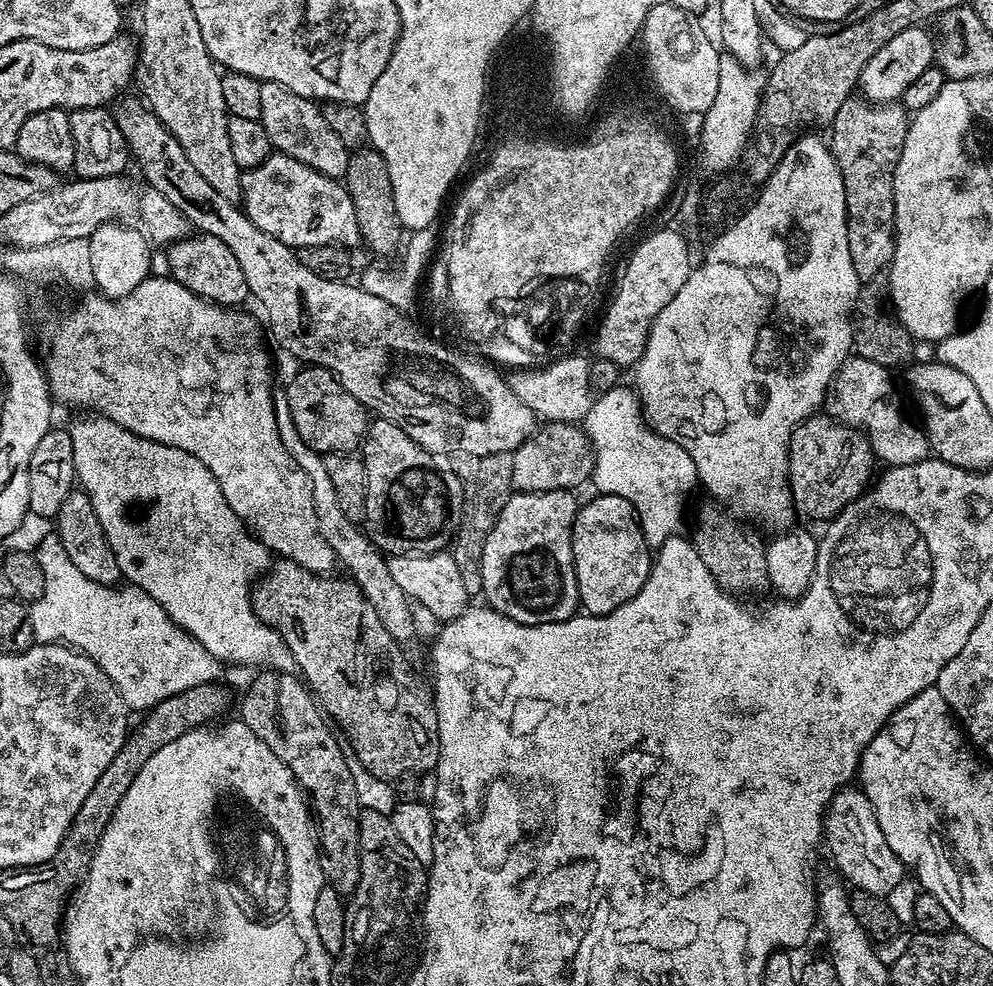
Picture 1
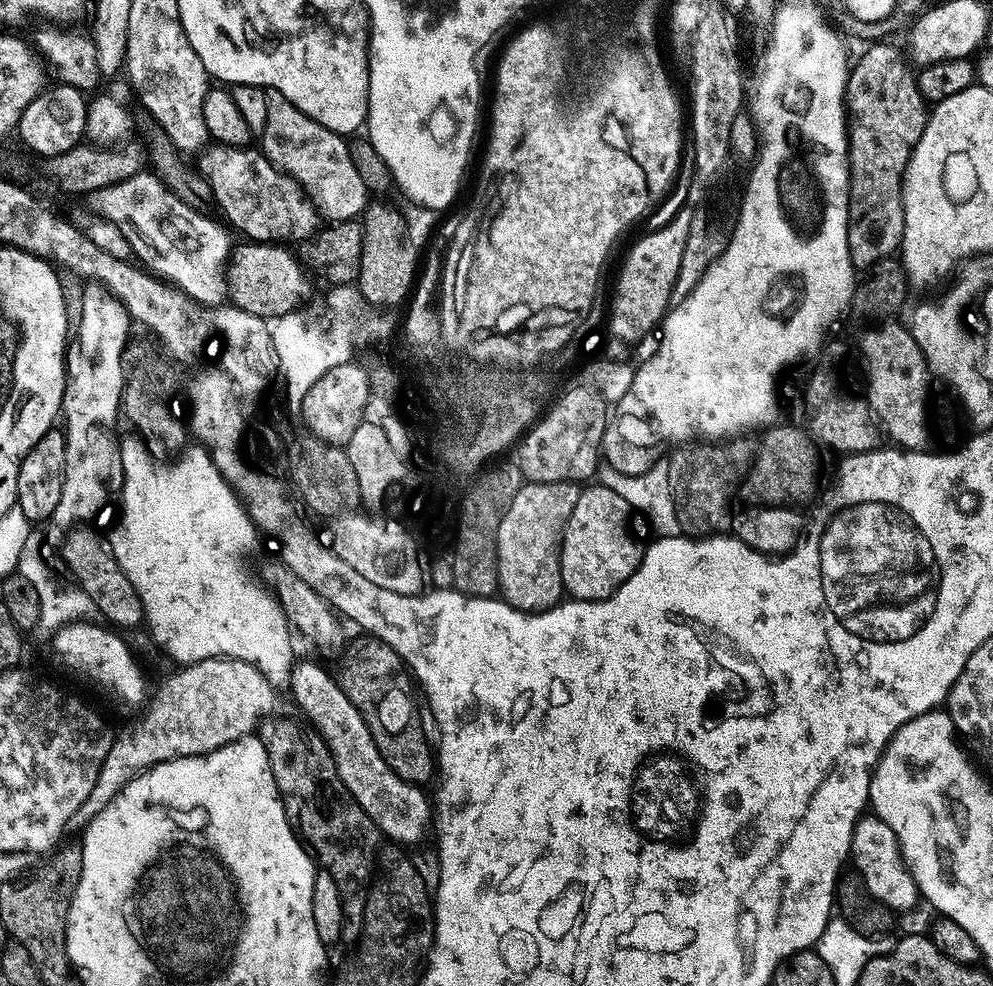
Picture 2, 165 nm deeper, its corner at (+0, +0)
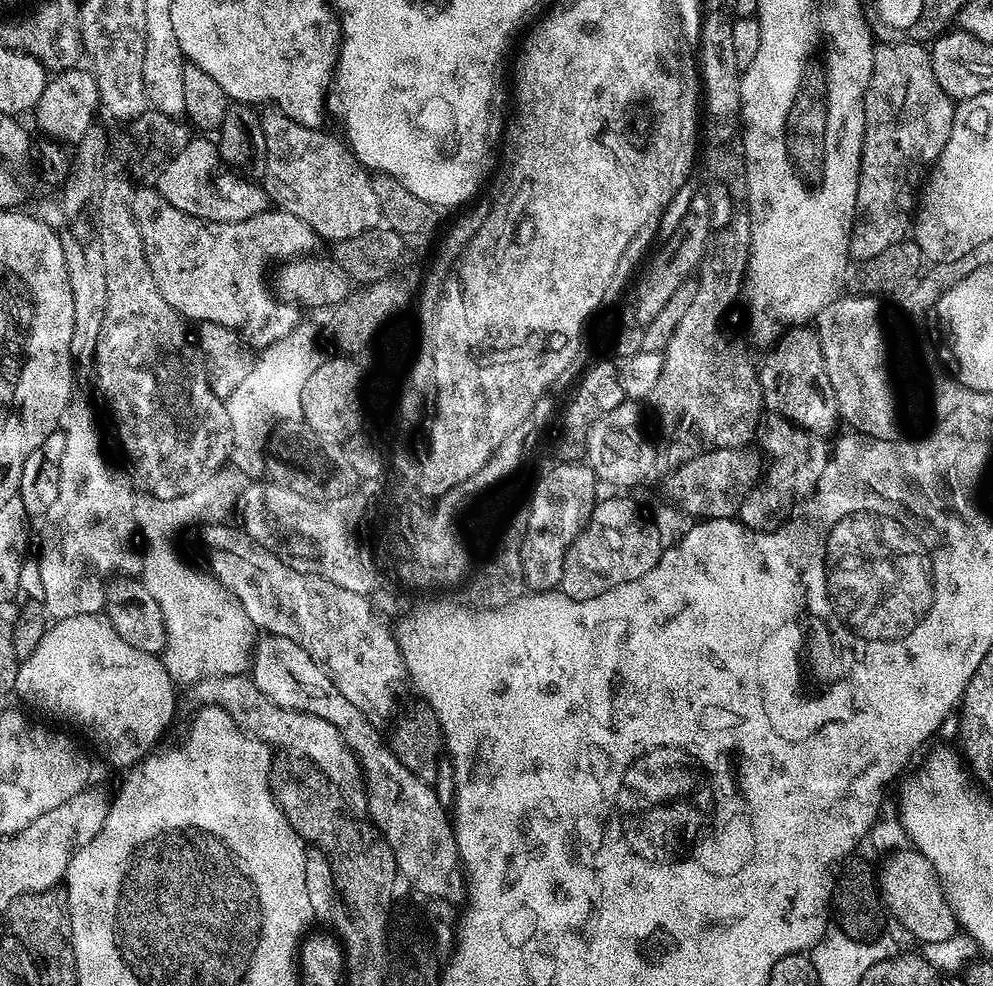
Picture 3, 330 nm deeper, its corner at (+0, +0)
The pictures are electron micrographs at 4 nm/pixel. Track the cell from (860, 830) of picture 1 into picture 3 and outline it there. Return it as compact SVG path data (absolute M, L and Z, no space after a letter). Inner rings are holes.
M910 848L897 851L892 859L894 860L891 864L878 876L881 899L889 915L891 917L893 915L899 924L923 945L942 942L942 940L948 940L957 935L956 914L933 864L920 852Z

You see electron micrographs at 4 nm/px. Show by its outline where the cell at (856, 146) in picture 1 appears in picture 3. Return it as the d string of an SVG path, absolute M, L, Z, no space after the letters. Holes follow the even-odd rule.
M915 42L903 43L875 45L872 77L864 89L864 145L856 213L848 239L849 257L856 262L882 254L909 235L926 170L942 154L956 113L953 100L934 78L929 49Z

